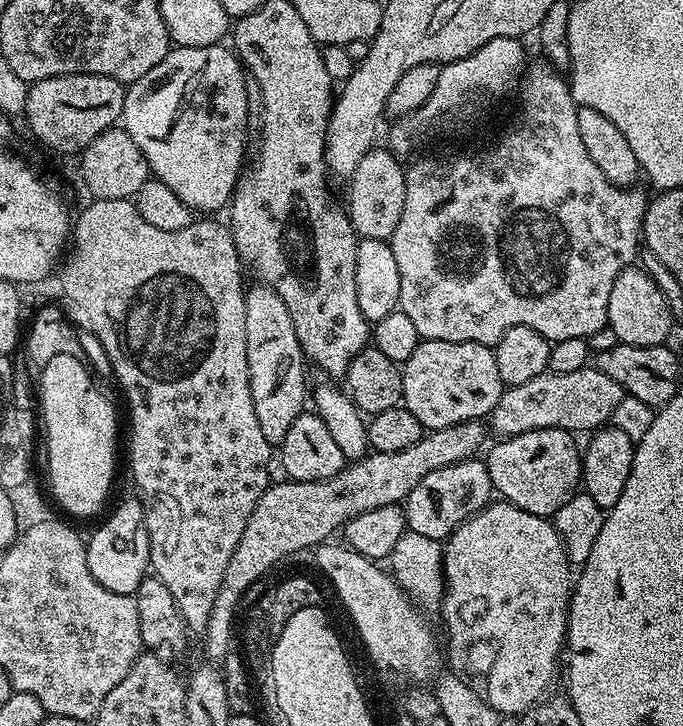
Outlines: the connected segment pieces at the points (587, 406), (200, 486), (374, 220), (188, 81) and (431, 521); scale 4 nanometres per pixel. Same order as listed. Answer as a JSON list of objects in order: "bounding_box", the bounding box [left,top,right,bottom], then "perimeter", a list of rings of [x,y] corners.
[{"bounding_box":[490,366,626,438],"perimeter":[[[594,366],[574,370],[574,374],[558,374],[551,370],[543,372],[538,378],[530,378],[525,384],[505,387],[490,413],[492,428],[500,438],[517,436],[530,430],[561,428],[573,434],[591,434],[603,428],[626,395],[624,388],[602,374]]]},{"bounding_box":[60,199,274,633],"perimeter":[[[93,199],[92,204],[88,204],[80,212],[80,217],[75,217],[74,223],[70,228],[70,251],[67,253],[66,259],[63,261],[60,272],[60,288],[64,291],[64,296],[68,299],[66,315],[77,329],[89,332],[90,335],[96,336],[96,340],[100,343],[100,348],[104,351],[104,356],[108,359],[108,364],[112,367],[112,372],[116,375],[116,380],[120,383],[120,388],[124,391],[124,396],[128,399],[128,416],[132,419],[132,433],[128,436],[128,464],[132,467],[132,480],[136,483],[138,499],[144,505],[144,521],[146,522],[146,530],[148,531],[148,545],[150,546],[150,558],[148,559],[151,571],[160,579],[162,586],[166,586],[166,590],[170,590],[170,595],[174,597],[176,608],[180,611],[180,617],[184,620],[185,625],[193,633],[203,633],[208,626],[210,618],[210,610],[214,610],[214,598],[218,598],[218,590],[222,586],[222,578],[226,578],[226,566],[230,566],[230,558],[234,554],[234,550],[238,546],[238,542],[242,538],[242,530],[246,530],[246,522],[250,518],[250,514],[254,514],[254,506],[258,506],[258,498],[262,498],[262,494],[270,483],[268,477],[268,463],[273,463],[274,448],[269,444],[266,434],[262,434],[262,429],[258,427],[258,418],[254,415],[254,398],[250,398],[250,386],[248,385],[248,367],[246,366],[246,306],[244,305],[246,283],[240,274],[242,269],[242,261],[238,254],[234,242],[232,241],[231,231],[227,227],[224,228],[220,224],[215,224],[215,219],[200,218],[190,226],[186,226],[182,230],[162,230],[158,226],[150,226],[146,222],[146,218],[142,218],[142,214],[136,210],[136,205],[131,199],[126,200],[97,200]]]},{"bounding_box":[347,146,406,241],"perimeter":[[[374,146],[368,151],[366,158],[358,162],[358,170],[347,181],[348,221],[352,223],[352,231],[360,240],[391,241],[406,202],[405,165],[400,165],[401,157],[397,153],[387,147],[380,147]]]},{"bounding_box":[123,43,248,214],"perimeter":[[[219,43],[201,48],[173,47],[150,74],[142,74],[142,78],[127,85],[123,128],[130,138],[134,138],[134,146],[142,150],[151,175],[170,186],[193,213],[216,214],[212,212],[218,211],[223,204],[225,207],[231,201],[245,167],[244,132],[248,128],[245,75],[246,69],[235,51]]]},{"bounding_box":[402,459,493,542],"perimeter":[[[483,459],[454,462],[454,466],[442,466],[442,470],[426,474],[426,478],[410,490],[408,497],[402,501],[404,522],[407,531],[422,534],[422,538],[444,542],[454,534],[454,530],[458,530],[458,526],[465,524],[471,516],[477,516],[493,500],[490,470]]]}]

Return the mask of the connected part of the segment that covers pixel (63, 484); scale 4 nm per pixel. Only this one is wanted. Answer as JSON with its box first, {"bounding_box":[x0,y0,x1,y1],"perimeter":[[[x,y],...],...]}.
{"bounding_box":[40,354,116,516],"perimeter":[[[58,354],[58,358],[50,358],[40,369],[40,412],[44,415],[44,440],[48,443],[48,484],[56,495],[56,500],[72,516],[92,516],[104,504],[108,491],[112,488],[112,475],[116,472],[116,412],[112,404],[96,389],[92,376],[88,373],[87,363],[78,358],[70,358],[70,354]]]}

